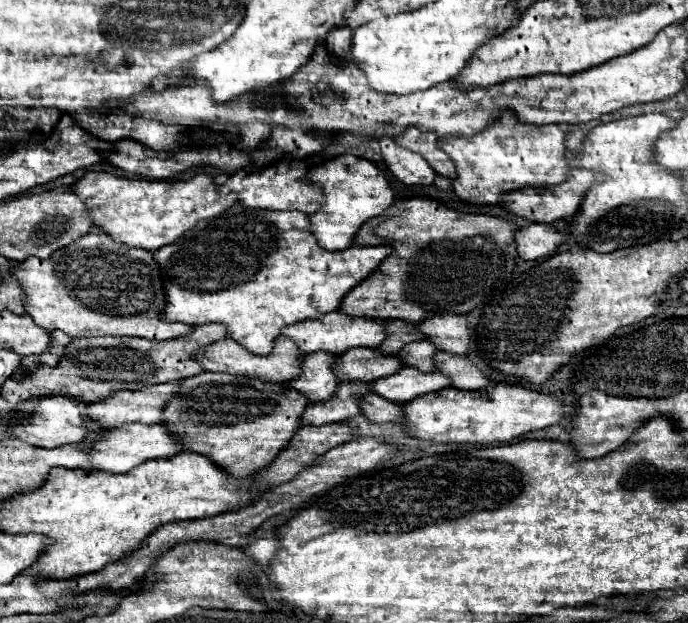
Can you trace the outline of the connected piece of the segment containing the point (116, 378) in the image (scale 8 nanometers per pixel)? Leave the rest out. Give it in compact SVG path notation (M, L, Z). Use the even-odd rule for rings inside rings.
M220 323L196 325L190 335L182 335L168 341L148 341L140 337L82 337L72 339L66 345L56 367L40 365L34 373L26 373L26 379L6 379L2 385L2 397L16 405L26 401L28 395L66 395L78 401L92 403L94 399L106 399L120 389L138 389L154 383L178 381L190 375L198 375L202 367L194 361L194 351L226 337L226 327Z

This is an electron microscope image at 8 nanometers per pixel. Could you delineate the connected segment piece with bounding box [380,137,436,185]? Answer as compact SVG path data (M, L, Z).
M390 137L380 139L380 153L390 173L404 185L432 185L434 169L416 153L402 149Z

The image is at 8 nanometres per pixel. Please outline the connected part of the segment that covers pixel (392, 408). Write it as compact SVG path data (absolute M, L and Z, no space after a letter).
M370 393L366 395L366 399L362 399L362 415L370 423L384 423L384 421L398 423L402 419L402 405L386 401L380 395Z

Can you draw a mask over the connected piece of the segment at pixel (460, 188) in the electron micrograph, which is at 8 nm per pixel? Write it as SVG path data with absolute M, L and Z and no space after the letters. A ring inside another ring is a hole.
M502 111L498 123L472 137L446 137L438 147L454 161L456 179L452 189L456 197L472 205L494 205L508 191L522 187L550 187L566 179L570 163L566 159L564 133L558 125L534 127L518 123L512 111Z

